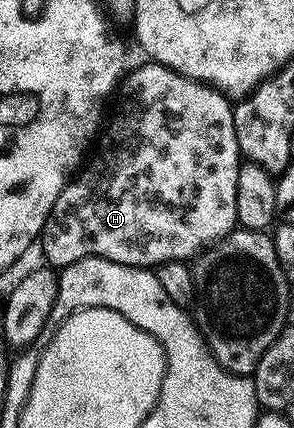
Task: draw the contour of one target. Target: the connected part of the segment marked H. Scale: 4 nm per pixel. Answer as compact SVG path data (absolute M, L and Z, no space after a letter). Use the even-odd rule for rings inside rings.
M145 64L139 69L132 70L130 74L127 72L117 86L116 96L113 98L113 101L115 100L114 114L111 117L109 114L104 125L104 132L101 134L106 138L106 153L102 153L102 157L96 157L98 161L95 161L91 156L85 168L71 180L69 185L64 187L64 191L60 191L54 209L46 220L46 226L42 228L40 246L42 245L43 255L51 261L47 261L51 266L65 267L82 261L85 257L102 257L105 261L128 265L132 269L150 269L151 267L166 265L170 261L189 262L190 257L196 256L197 253L199 255L205 254L207 250L217 245L223 237L234 232L238 225L236 179L238 178L240 164L240 134L234 126L236 110L230 106L233 105L231 98L208 85L203 85L201 82L181 77L179 73L174 73L163 65Z

